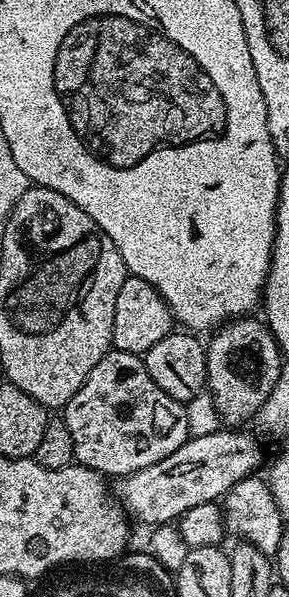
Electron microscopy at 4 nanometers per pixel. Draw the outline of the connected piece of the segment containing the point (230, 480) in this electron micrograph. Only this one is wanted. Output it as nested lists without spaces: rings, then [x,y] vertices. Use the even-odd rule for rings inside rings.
[[[218,429],[214,433],[204,434],[187,440],[176,449],[167,459],[162,459],[151,467],[141,468],[140,471],[129,473],[117,480],[116,497],[122,507],[134,518],[140,519],[147,526],[171,524],[183,514],[198,507],[201,503],[217,502],[226,496],[228,490],[241,479],[253,476],[264,459],[264,453],[257,437],[248,429]]]

